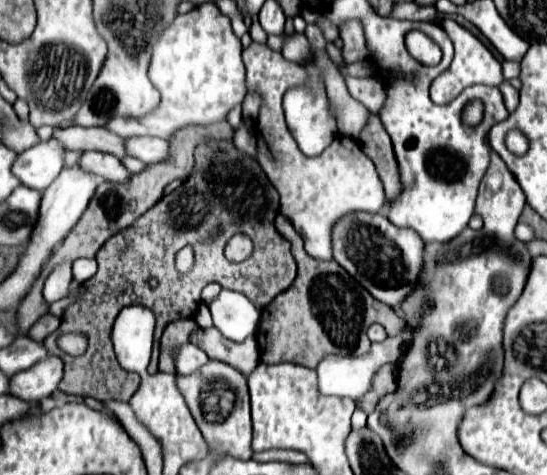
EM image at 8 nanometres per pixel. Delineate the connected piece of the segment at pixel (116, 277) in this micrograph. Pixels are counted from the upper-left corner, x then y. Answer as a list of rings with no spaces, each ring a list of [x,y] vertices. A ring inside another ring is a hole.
[[[208,141],[208,143],[198,145],[196,167],[194,167],[192,175],[184,181],[184,185],[178,191],[162,197],[152,209],[148,209],[132,227],[128,227],[128,231],[114,235],[112,239],[108,239],[100,247],[100,251],[96,253],[98,271],[90,279],[90,283],[86,285],[86,293],[82,295],[82,299],[78,299],[80,309],[70,309],[68,313],[64,313],[62,325],[58,327],[58,331],[54,331],[52,335],[48,335],[44,339],[44,345],[50,351],[50,355],[58,355],[64,361],[64,379],[60,383],[60,389],[64,393],[72,393],[72,395],[80,395],[80,397],[94,397],[98,401],[108,401],[108,395],[114,401],[128,401],[136,393],[136,389],[140,387],[140,375],[124,371],[120,365],[116,365],[116,357],[114,357],[114,349],[112,349],[112,341],[110,341],[112,323],[114,323],[116,315],[120,313],[120,309],[126,305],[138,303],[138,305],[144,305],[156,313],[154,353],[152,353],[152,361],[148,365],[148,373],[154,375],[154,373],[158,373],[158,355],[160,355],[162,331],[172,321],[178,321],[182,317],[192,317],[192,313],[200,305],[200,291],[204,289],[204,285],[220,283],[224,289],[240,291],[250,301],[254,301],[260,309],[266,307],[278,293],[286,291],[296,279],[296,261],[290,253],[290,243],[274,227],[274,219],[276,219],[278,211],[280,211],[278,191],[268,181],[268,177],[262,173],[262,167],[258,165],[258,161],[244,155],[228,141]],[[214,233],[220,233],[220,239],[212,239]],[[234,233],[246,233],[254,243],[254,253],[242,263],[230,263],[224,257],[224,245]],[[184,245],[194,247],[196,267],[190,273],[180,275],[174,269],[174,255]],[[150,277],[158,279],[156,289],[152,289],[148,285]],[[62,333],[84,333],[88,337],[86,353],[80,357],[72,357],[72,355],[60,351],[60,347],[56,345],[56,339]]]

